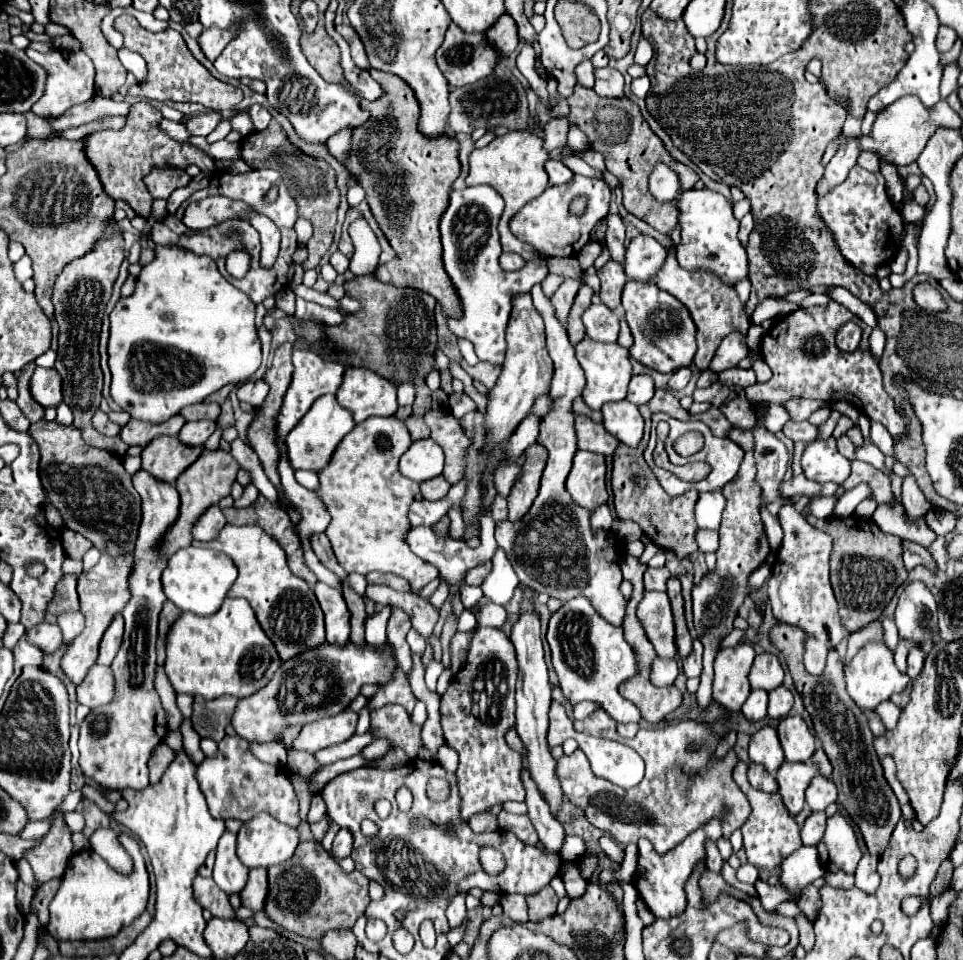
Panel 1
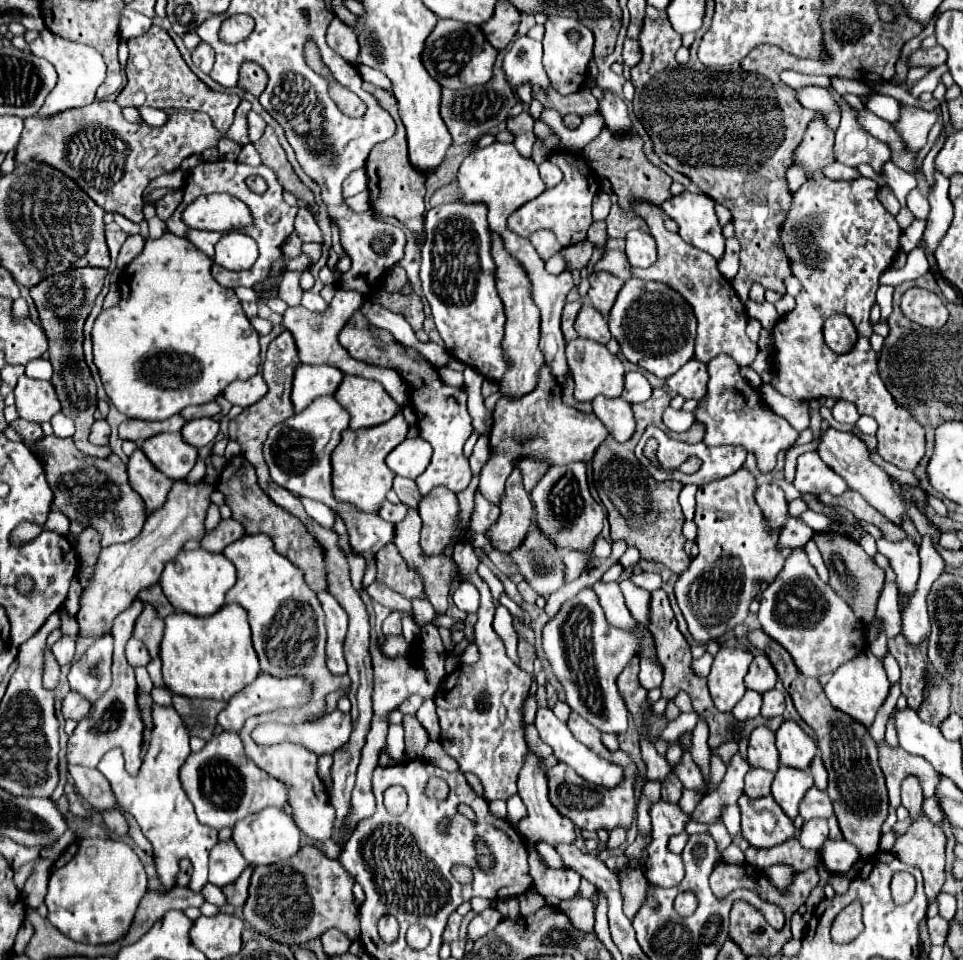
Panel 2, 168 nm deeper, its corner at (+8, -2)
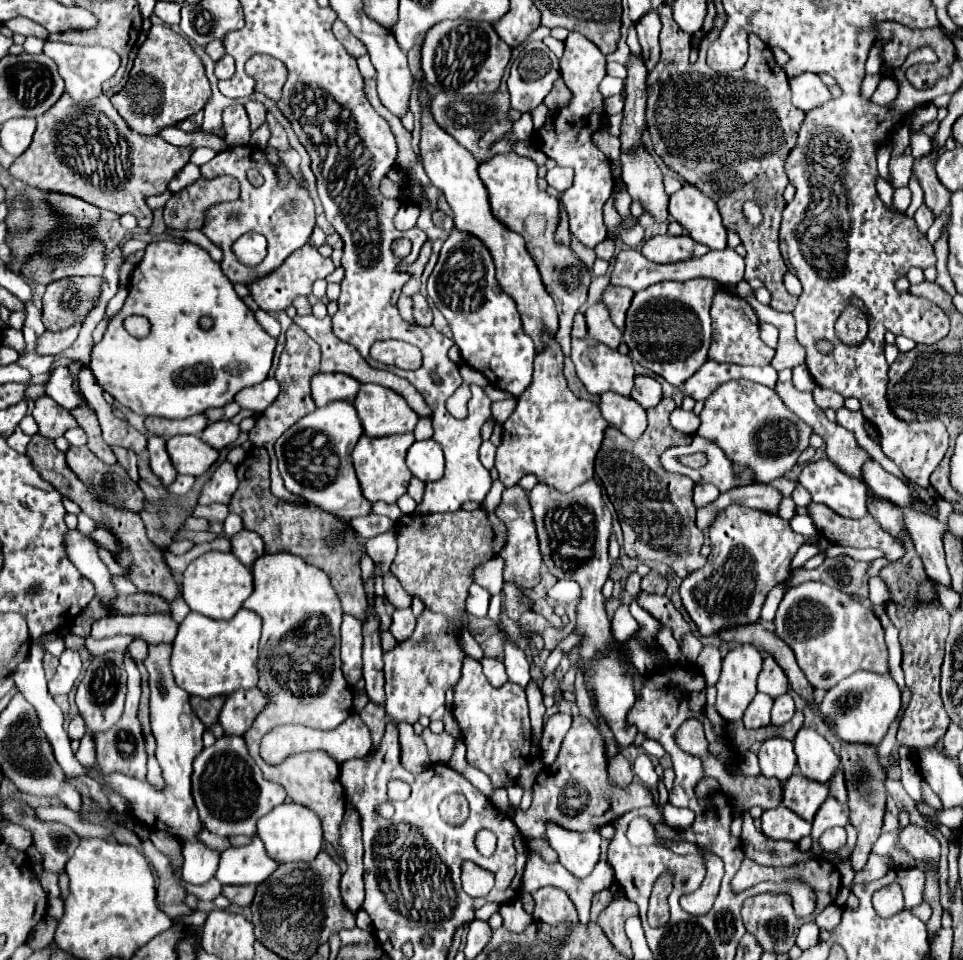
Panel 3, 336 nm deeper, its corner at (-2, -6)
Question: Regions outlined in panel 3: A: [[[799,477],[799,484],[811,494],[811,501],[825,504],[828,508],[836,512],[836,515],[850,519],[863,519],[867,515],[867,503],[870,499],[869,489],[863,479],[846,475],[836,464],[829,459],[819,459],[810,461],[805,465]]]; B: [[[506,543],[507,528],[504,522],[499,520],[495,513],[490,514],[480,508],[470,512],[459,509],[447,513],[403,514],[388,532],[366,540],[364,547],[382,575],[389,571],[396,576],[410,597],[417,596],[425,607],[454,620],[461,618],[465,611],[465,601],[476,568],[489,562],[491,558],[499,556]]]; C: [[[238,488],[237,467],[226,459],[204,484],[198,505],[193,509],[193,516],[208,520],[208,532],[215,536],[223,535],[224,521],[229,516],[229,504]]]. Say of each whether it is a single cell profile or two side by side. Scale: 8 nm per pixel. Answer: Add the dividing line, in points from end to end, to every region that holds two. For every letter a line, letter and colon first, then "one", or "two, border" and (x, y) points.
A: one
B: two, border (395, 524), (394, 532), (397, 548), (389, 570)
C: two, border (198, 505), (215, 502), (228, 505)

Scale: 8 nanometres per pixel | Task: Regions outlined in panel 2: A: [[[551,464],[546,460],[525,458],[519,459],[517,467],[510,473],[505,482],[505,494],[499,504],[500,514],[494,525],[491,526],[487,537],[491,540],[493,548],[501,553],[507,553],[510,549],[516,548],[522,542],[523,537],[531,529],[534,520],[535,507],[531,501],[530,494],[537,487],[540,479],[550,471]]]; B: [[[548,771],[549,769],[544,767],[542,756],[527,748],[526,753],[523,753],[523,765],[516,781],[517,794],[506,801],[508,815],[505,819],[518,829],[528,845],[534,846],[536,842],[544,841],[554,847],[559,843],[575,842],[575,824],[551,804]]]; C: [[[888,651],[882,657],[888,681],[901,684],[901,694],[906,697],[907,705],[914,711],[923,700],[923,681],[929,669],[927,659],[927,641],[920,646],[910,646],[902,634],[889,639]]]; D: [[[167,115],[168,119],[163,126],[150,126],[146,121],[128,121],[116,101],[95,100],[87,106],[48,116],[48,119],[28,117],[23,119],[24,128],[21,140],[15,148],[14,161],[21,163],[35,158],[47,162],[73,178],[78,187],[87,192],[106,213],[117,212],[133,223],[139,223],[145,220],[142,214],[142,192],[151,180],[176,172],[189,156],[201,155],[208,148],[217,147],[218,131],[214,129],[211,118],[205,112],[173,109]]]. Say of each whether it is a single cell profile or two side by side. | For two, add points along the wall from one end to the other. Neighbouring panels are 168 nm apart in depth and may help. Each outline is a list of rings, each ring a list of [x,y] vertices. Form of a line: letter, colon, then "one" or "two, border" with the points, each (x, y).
A: two, border (517, 466), (521, 472), (520, 475), (524, 488), (530, 493)
B: two, border (517, 793), (526, 809), (527, 816), (516, 827)
C: two, border (888, 650), (898, 664), (899, 680)
D: one

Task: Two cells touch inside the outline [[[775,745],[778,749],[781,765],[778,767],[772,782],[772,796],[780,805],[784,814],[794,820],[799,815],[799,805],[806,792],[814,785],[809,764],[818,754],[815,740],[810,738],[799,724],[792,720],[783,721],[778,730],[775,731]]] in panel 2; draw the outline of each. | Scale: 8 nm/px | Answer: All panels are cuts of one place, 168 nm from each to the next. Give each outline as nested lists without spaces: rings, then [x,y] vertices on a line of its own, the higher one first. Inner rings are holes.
[[[792,720],[783,721],[775,731],[775,745],[781,765],[792,768],[809,769],[809,764],[818,754],[815,740]]]
[[[784,765],[778,767],[772,782],[772,796],[784,814],[794,820],[799,815],[799,805],[806,792],[814,785],[809,769]]]

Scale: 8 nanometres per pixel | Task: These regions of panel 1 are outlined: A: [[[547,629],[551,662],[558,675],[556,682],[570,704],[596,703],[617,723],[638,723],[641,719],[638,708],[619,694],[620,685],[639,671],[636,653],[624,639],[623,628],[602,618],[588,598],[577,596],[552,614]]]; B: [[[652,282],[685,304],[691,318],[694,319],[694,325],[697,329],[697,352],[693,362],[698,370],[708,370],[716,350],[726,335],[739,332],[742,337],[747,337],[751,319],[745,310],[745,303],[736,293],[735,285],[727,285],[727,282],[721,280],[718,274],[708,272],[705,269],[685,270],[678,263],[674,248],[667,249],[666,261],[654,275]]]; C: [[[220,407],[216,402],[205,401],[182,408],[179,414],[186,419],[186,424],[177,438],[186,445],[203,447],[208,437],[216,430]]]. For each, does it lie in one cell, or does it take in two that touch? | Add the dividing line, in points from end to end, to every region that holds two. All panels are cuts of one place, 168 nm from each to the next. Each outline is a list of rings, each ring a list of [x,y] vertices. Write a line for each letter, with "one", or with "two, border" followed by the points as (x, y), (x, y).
A: one
B: one
C: two, border (186, 421), (205, 418), (215, 421)

